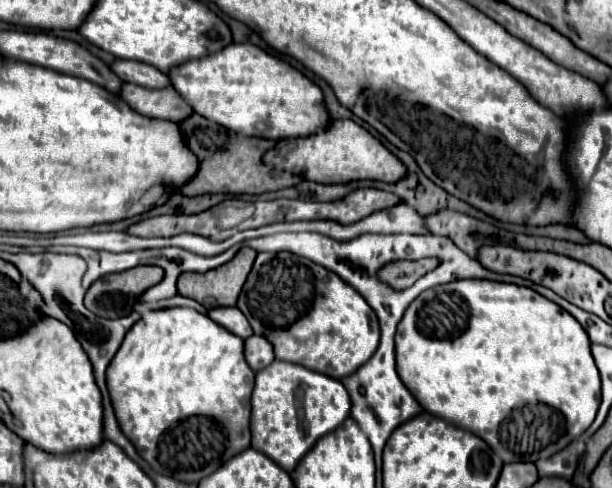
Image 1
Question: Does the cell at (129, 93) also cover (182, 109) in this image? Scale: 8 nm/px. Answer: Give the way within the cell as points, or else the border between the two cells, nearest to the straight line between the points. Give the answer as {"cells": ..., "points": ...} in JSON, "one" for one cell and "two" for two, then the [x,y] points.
{"cells":"one","points":[[153,97]]}

